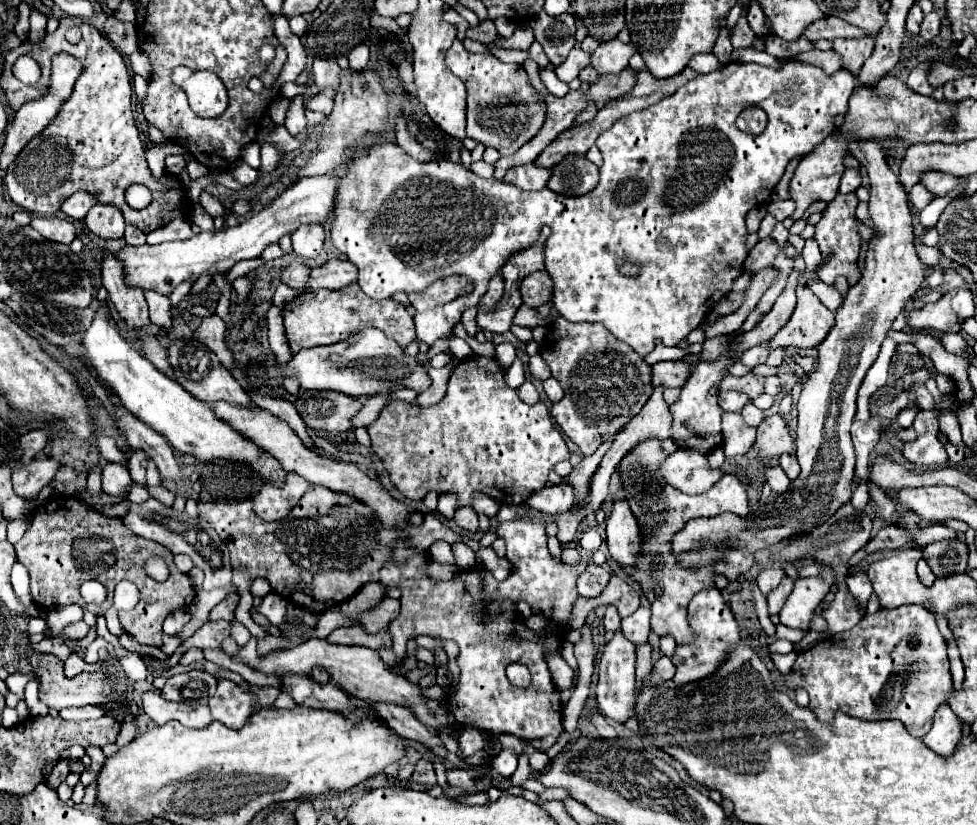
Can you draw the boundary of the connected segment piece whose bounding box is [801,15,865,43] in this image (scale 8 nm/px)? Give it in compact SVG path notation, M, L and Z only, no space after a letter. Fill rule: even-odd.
M825 17L825 19L819 19L817 23L811 23L801 37L805 37L807 41L815 43L819 39L831 39L835 41L837 37L863 37L865 33L859 29L859 27L853 27L851 23L845 23L841 17Z

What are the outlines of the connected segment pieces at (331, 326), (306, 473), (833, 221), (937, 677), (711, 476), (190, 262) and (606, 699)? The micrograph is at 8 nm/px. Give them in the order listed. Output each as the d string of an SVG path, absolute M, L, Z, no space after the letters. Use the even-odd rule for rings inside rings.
M357 281L337 291L329 291L329 289L319 289L317 293L305 291L303 295L299 295L297 299L293 299L283 307L283 319L285 319L287 341L293 355L295 351L301 351L305 347L345 341L349 335L365 327L377 327L385 331L387 337L393 337L401 347L407 347L415 339L415 325L409 311L393 299L385 299L385 301L369 299L361 291Z
M221 401L217 405L211 405L211 409L217 413L217 417L221 417L223 421L227 421L233 429L237 429L247 439L251 439L253 443L257 443L259 447L263 447L265 451L269 451L275 459L279 459L279 463L283 465L285 471L297 473L297 475L301 475L309 483L323 485L323 487L329 487L333 491L347 493L347 495L353 495L353 497L361 499L365 505L369 505L371 509L375 509L379 513L381 521L387 527L405 527L405 525L409 525L407 505L401 503L401 501L397 501L397 499L393 499L393 497L389 497L389 493L385 491L385 487L379 481L369 479L365 473L357 471L357 467L351 465L351 463L337 463L337 461L319 457L315 451L307 449L301 443L301 439L293 433L293 429L285 421L281 421L275 415L271 415L269 411L265 411L265 409L245 409L245 407L229 405L225 401Z
M839 193L831 203L827 203L827 207L823 209L823 217L817 223L817 243L823 257L827 257L833 251L833 271L829 271L829 285L835 281L837 275L847 275L847 281L851 287L853 283L859 283L861 279L861 269L857 267L857 257L861 249L861 235L859 235L857 219L855 219L857 203L859 201L855 193L849 193L849 195Z
M917 605L867 613L851 631L831 635L817 643L813 649L799 653L791 673L783 675L781 681L789 689L805 689L811 699L811 711L823 723L833 723L835 711L843 711L849 717L865 721L899 719L915 737L929 733L933 713L947 699L947 693L953 685L947 659L947 643L937 629L933 613Z
M679 449L667 457L661 465L665 483L677 487L683 493L699 495L709 491L721 477L721 469L711 469L707 455L701 455L699 451Z
M329 175L303 177L287 191L283 191L269 207L237 227L217 231L215 235L199 233L187 241L165 241L159 245L145 243L137 247L125 245L113 255L117 255L121 263L125 263L125 283L129 283L129 287L141 287L143 291L151 289L161 295L169 295L187 277L197 279L203 271L209 271L211 275L215 271L229 271L241 259L259 257L267 245L277 243L283 235L291 235L299 225L325 223L329 213L333 211L337 181L339 179L333 179Z
M615 633L613 641L609 645L605 645L605 653L601 657L599 681L597 681L597 705L605 717L609 717L617 723L625 723L631 717L635 717L635 703L637 703L635 645L631 641L627 641L621 633Z

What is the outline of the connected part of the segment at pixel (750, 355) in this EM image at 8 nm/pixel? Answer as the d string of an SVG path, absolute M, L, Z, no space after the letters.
M761 343L761 345L757 345L757 347L749 349L749 351L745 351L745 355L741 355L741 363L749 365L749 367L761 365L761 363L767 361L769 353L771 353L771 351L769 351L769 343Z

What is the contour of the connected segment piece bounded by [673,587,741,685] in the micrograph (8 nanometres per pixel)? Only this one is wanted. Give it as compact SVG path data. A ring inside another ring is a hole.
M715 587L701 591L701 593L697 593L697 597L691 599L689 627L695 633L693 641L689 641L685 645L677 645L677 653L673 655L673 665L677 667L673 681L681 683L681 685L691 683L691 681L701 681L701 679L713 675L717 671L717 667L721 667L721 661L725 661L725 651L729 651L729 647L733 647L733 643L737 643L737 639L741 639L737 621L731 613L729 605L725 603L725 599L721 597L721 593Z

